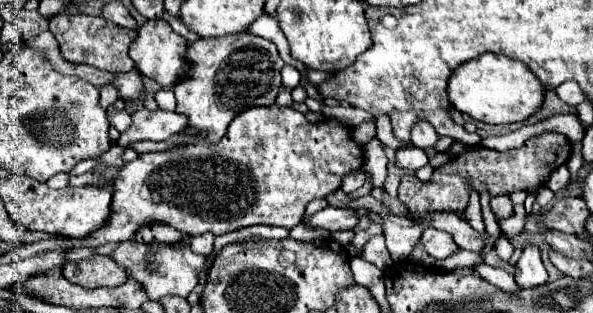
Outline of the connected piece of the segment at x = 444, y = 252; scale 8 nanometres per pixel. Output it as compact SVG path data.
M426 228L422 232L422 246L426 248L426 252L430 256L434 256L438 260L444 260L460 250L448 232L442 232L436 228Z

